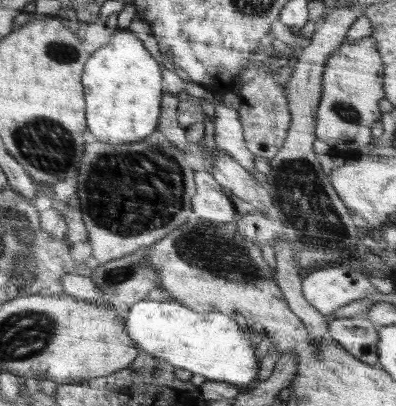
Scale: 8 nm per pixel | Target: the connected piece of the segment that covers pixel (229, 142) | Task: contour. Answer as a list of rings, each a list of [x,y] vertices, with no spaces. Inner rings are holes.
[[[223,103],[215,104],[214,143],[252,175],[256,171],[255,155],[246,147],[239,113]]]

